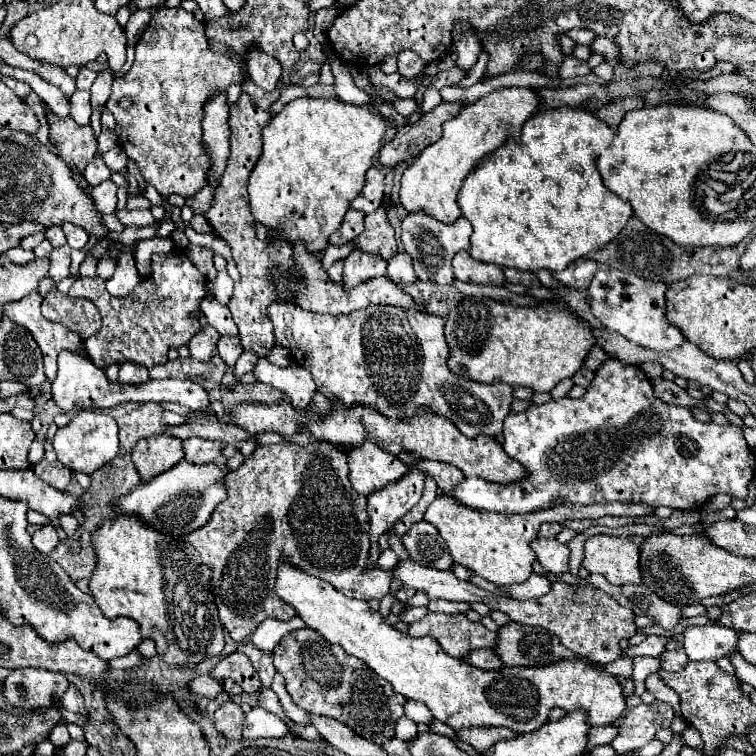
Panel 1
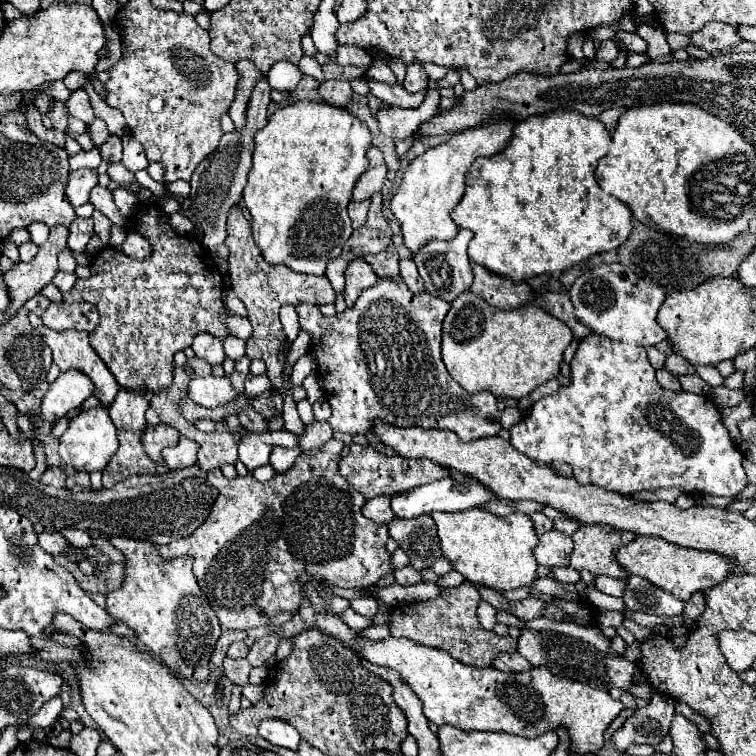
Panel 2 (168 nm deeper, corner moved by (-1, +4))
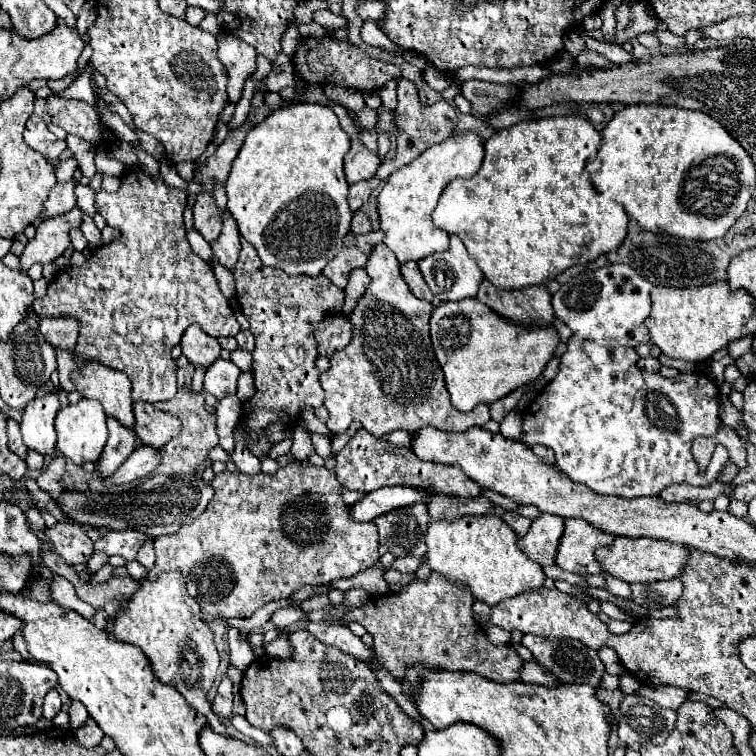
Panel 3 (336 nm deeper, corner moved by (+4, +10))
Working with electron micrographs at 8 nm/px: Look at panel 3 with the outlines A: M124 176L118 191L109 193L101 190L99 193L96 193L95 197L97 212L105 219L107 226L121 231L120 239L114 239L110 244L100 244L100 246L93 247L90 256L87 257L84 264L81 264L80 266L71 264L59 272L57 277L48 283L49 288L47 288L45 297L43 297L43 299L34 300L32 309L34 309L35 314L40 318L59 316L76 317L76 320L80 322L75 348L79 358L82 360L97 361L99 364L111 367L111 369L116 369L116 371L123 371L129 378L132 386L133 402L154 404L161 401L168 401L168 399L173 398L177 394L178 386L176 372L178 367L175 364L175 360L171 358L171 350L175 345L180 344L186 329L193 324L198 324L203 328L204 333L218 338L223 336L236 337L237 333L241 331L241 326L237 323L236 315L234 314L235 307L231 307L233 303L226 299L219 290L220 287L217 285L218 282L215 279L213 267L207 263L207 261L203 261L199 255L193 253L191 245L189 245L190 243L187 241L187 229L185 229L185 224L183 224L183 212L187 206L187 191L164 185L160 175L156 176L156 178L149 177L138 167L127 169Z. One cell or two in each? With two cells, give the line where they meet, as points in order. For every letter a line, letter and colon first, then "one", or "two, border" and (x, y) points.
A: one

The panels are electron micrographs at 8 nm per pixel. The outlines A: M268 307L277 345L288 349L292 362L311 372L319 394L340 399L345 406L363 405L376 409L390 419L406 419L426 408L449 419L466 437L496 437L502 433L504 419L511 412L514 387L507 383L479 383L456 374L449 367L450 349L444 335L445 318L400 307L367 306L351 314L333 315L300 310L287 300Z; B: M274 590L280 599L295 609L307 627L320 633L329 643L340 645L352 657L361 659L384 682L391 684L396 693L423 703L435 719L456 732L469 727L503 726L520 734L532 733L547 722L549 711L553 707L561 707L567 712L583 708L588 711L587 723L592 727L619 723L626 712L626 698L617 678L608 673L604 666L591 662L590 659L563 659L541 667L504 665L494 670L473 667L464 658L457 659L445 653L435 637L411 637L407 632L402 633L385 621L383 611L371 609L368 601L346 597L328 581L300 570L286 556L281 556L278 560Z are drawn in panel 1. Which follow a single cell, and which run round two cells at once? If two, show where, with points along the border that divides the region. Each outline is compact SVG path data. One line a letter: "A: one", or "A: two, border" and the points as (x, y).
A: one
B: one

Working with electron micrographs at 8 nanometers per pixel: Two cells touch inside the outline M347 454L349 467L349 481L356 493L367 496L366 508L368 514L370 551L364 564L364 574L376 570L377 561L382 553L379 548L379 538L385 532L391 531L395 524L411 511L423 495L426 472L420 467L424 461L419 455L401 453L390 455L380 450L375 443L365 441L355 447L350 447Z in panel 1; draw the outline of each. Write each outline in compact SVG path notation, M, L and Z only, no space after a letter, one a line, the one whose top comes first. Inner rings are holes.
M365 441L350 447L346 454L352 489L363 496L368 496L404 475L405 468L399 458L380 450L375 443Z
M403 452L396 456L399 458L400 463L403 463L405 468L404 475L400 476L400 479L395 480L393 483L376 489L376 491L369 494L366 499L368 526L370 526L370 551L368 552L366 564L364 564L364 574L376 570L377 568L377 561L382 553L379 548L379 538L381 535L391 531L395 527L395 524L404 517L405 513L411 511L411 509L419 503L419 500L422 498L421 495L423 495L423 481L425 481L426 472L422 471L420 465L424 460L419 457L419 455L412 453Z

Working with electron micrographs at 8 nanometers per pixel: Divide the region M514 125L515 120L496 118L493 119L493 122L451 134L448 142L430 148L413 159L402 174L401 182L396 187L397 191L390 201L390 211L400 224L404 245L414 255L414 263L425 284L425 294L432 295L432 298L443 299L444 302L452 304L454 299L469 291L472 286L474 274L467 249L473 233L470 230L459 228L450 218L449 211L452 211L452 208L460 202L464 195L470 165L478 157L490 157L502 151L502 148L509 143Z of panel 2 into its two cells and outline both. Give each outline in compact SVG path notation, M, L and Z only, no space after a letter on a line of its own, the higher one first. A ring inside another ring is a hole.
M496 118L493 122L451 134L448 142L426 150L408 165L391 198L390 211L398 220L403 243L412 255L416 256L435 240L450 242L456 238L459 227L450 218L449 211L464 195L470 165L478 157L490 157L502 151L509 143L514 125L515 120Z
M459 228L456 238L452 239L452 241L441 242L435 240L435 242L424 246L423 250L420 250L419 254L413 257L420 277L422 277L425 284L425 294L452 304L452 301L459 298L460 294L470 290L474 274L469 255L467 255L467 249L472 236L473 233L470 230Z

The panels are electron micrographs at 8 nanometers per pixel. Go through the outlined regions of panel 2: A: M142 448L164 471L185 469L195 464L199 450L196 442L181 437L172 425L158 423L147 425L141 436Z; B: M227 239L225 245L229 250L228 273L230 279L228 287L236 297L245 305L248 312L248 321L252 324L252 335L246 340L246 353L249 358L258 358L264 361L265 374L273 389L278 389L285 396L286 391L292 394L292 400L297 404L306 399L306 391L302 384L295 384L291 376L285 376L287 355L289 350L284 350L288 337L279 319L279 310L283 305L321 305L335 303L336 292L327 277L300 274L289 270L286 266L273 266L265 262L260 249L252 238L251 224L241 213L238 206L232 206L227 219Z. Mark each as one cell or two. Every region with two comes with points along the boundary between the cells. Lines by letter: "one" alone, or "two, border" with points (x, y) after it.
A: two, border (180, 436), (173, 446), (166, 447), (160, 453), (160, 462)
B: one

